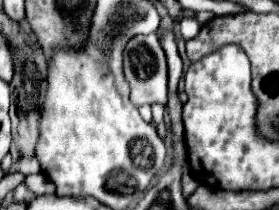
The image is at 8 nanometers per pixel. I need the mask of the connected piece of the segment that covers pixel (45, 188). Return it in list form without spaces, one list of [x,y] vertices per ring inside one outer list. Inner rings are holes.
[[[44,174],[26,176],[24,184],[26,184],[26,188],[28,188],[30,192],[34,192],[34,194],[54,194],[54,192],[56,192],[54,184],[52,184]]]

